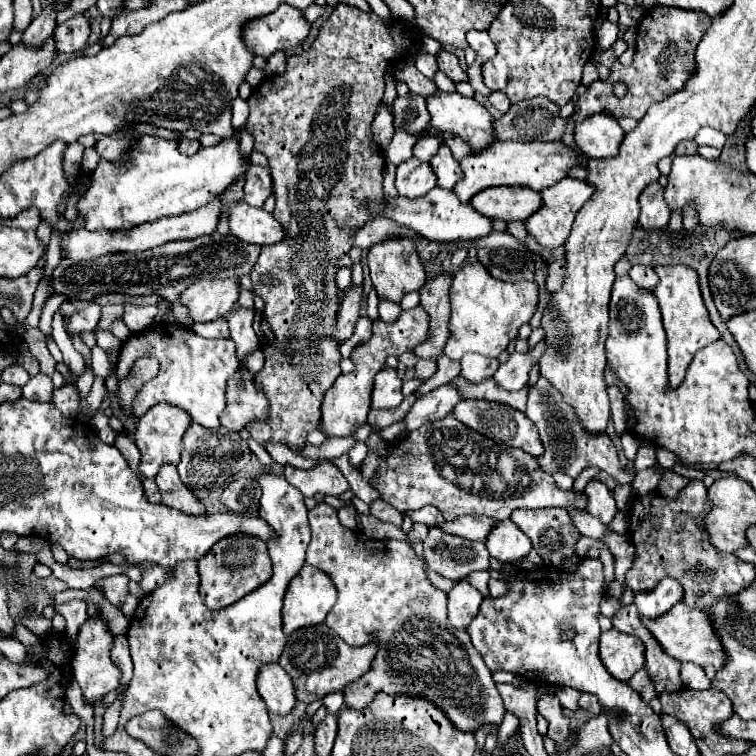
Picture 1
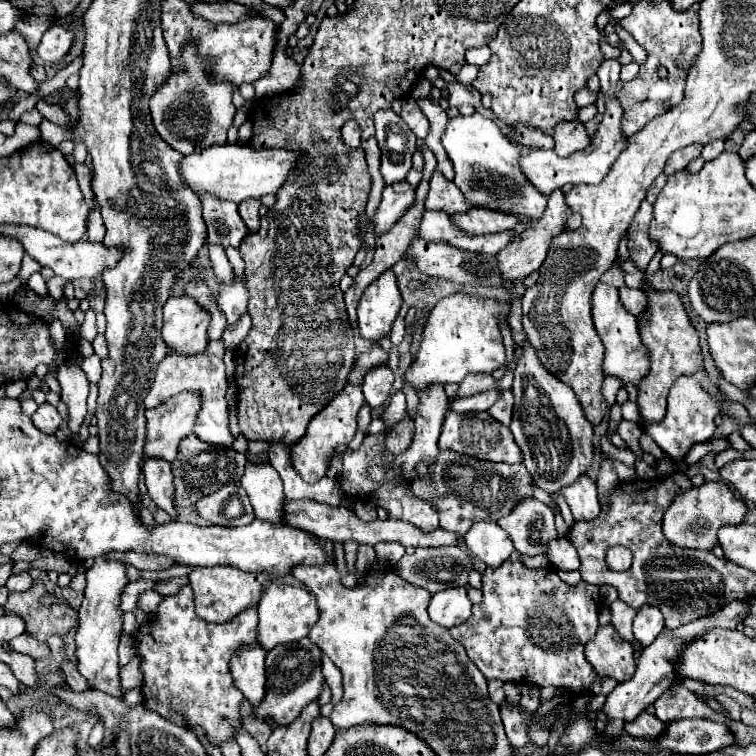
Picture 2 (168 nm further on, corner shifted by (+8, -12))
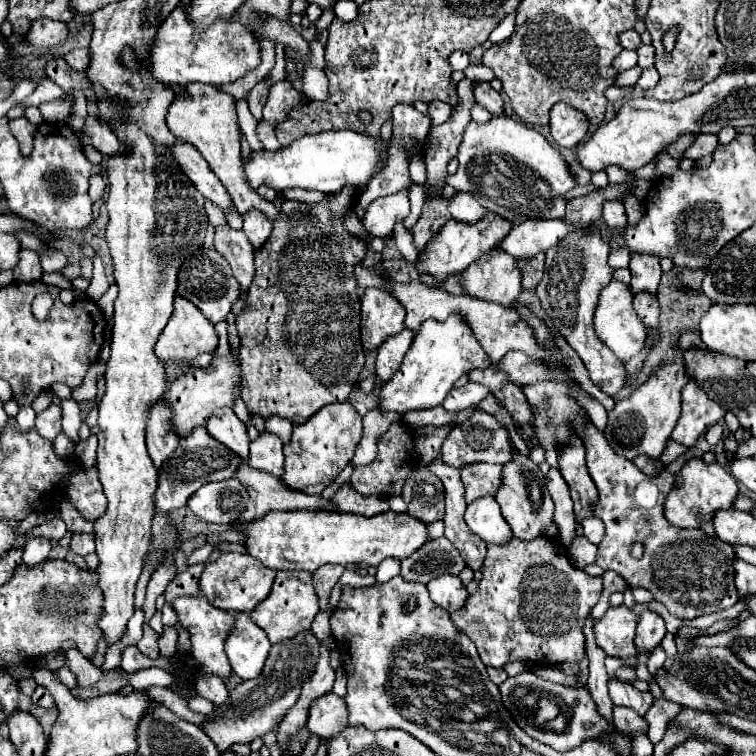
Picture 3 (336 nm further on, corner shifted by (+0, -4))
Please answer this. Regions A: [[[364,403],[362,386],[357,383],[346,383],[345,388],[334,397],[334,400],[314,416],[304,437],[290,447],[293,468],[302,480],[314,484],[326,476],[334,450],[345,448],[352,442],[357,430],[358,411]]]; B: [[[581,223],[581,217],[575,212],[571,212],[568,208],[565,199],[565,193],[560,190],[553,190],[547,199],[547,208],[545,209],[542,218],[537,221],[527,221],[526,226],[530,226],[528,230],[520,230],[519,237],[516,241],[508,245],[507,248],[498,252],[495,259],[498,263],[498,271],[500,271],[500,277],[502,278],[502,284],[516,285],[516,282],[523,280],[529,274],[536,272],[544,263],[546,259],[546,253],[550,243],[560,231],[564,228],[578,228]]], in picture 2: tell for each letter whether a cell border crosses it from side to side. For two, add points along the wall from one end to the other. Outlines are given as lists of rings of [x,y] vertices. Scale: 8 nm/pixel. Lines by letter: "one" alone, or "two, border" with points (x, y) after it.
A: one
B: one

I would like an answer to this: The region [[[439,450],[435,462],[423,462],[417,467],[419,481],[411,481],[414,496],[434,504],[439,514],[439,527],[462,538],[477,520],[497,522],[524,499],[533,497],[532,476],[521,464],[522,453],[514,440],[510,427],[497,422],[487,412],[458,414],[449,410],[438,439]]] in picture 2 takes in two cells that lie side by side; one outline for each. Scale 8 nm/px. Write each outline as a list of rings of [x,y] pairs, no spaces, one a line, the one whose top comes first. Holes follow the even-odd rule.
[[[449,410],[438,439],[438,446],[440,451],[451,450],[480,461],[518,464],[523,460],[510,427],[494,420],[488,411],[458,414]]]
[[[451,450],[438,453],[435,462],[417,467],[419,481],[411,481],[414,496],[434,504],[439,514],[439,527],[462,538],[477,520],[497,522],[524,499],[533,497],[532,476],[524,464],[480,461]]]

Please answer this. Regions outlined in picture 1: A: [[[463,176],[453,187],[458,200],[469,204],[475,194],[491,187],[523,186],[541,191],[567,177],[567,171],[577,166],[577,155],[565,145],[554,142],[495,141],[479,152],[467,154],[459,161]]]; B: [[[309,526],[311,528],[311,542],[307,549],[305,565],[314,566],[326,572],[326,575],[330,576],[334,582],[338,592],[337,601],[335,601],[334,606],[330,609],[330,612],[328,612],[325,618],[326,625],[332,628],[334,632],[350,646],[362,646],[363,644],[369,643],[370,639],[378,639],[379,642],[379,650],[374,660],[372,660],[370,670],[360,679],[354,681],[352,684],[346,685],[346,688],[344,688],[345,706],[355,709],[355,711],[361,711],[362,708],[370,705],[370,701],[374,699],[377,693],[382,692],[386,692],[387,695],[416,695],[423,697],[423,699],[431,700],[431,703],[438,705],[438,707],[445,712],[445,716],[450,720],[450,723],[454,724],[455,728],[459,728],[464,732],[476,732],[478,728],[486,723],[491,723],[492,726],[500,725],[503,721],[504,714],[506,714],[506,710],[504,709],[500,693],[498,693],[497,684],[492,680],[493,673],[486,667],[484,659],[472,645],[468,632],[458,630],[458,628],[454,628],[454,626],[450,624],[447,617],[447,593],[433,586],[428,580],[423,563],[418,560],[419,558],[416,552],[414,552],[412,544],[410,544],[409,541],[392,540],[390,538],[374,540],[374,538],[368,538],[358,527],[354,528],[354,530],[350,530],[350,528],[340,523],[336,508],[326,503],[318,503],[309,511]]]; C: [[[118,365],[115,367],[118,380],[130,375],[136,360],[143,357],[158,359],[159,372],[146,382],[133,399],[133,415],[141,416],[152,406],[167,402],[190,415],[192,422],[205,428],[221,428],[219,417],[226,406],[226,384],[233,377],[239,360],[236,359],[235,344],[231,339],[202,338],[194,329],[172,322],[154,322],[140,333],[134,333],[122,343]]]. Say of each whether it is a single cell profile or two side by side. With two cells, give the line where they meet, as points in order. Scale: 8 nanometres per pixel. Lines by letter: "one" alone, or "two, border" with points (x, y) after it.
A: one
B: one
C: one

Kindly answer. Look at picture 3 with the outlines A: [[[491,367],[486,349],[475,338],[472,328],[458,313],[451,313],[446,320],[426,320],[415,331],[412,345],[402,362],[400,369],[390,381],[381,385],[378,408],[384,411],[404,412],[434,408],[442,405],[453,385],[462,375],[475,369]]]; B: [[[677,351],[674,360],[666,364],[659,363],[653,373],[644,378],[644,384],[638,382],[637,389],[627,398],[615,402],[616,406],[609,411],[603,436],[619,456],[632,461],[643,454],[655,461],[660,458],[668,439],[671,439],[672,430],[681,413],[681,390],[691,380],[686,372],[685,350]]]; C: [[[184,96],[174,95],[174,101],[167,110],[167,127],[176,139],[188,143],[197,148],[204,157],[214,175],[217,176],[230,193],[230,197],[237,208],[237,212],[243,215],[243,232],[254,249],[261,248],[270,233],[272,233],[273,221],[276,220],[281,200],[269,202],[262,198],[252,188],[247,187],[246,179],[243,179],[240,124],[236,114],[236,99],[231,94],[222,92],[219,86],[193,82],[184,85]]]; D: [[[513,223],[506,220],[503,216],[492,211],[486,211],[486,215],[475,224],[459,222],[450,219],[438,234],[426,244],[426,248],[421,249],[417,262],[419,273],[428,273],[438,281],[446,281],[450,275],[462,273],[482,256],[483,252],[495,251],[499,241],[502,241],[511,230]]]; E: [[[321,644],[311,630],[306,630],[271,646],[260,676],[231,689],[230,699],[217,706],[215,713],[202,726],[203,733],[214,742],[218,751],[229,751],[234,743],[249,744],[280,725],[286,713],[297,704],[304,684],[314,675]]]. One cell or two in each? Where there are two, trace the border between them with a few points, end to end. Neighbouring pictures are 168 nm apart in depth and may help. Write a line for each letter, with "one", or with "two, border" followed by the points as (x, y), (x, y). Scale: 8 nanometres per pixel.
A: one
B: one
C: two, border (242, 214), (249, 208), (256, 207), (263, 211), (272, 221)
D: one
E: one

